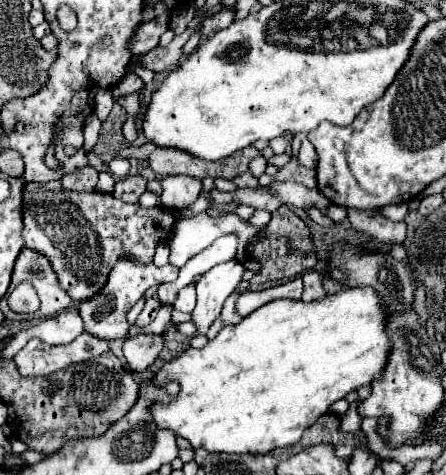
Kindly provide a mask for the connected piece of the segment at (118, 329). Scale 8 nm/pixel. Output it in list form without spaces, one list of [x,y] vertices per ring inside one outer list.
[[[121,259],[121,263],[117,263],[117,267],[113,267],[113,271],[111,271],[107,287],[103,287],[103,291],[99,295],[95,295],[93,299],[79,305],[79,311],[81,311],[81,317],[83,317],[83,323],[85,323],[85,327],[83,327],[85,333],[99,337],[99,339],[105,339],[105,341],[121,339],[129,329],[129,323],[125,319],[129,309],[143,297],[143,293],[151,285],[175,281],[177,275],[179,275],[179,269],[172,267],[171,264],[157,267],[153,263],[141,265],[141,263],[133,263],[129,259]]]

